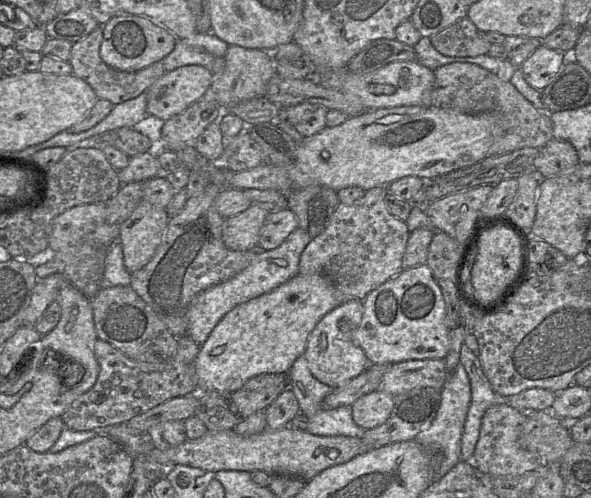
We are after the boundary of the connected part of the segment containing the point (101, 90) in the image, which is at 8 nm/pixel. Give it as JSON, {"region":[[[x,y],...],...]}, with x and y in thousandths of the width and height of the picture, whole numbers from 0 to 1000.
{"region":[[[166,50],[146,76],[122,90],[117,116],[122,149],[149,167],[168,199],[179,199],[191,211],[212,205],[235,193],[277,151],[279,141],[274,120],[228,145],[210,145],[184,135],[169,114],[173,80],[174,52]]]}

